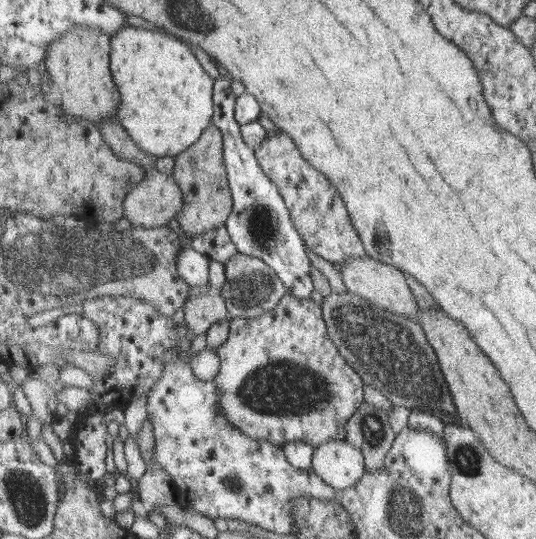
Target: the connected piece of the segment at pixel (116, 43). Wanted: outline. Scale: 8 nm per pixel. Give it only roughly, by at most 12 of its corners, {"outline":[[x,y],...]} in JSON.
{"outline":[[165,30],[111,37],[117,120],[153,157],[211,126],[213,77]]}

